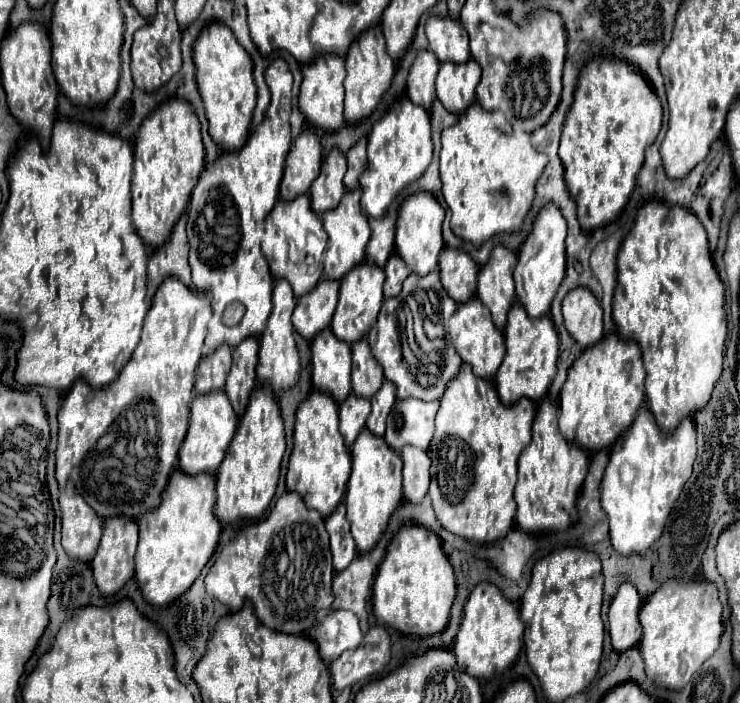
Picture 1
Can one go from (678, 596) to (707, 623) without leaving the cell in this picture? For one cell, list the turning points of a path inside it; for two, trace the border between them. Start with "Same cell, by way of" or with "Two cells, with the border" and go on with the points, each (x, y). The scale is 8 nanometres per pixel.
Same cell, by way of (694, 607)

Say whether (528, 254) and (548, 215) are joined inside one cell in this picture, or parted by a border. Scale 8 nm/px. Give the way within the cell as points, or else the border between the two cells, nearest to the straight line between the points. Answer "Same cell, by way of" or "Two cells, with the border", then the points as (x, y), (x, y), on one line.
Same cell, by way of (539, 236)

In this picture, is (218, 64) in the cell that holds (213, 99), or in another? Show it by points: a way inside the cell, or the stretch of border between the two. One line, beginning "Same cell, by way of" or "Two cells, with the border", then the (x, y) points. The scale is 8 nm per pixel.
Same cell, by way of (211, 83)

